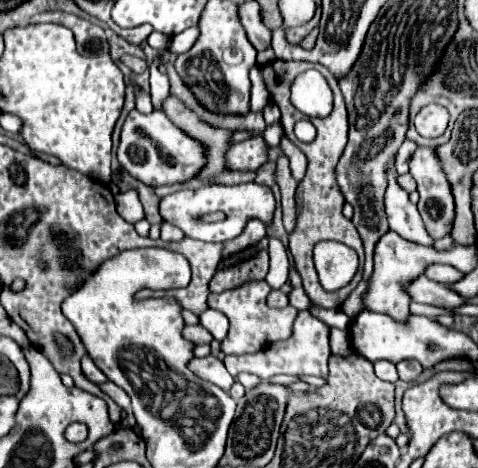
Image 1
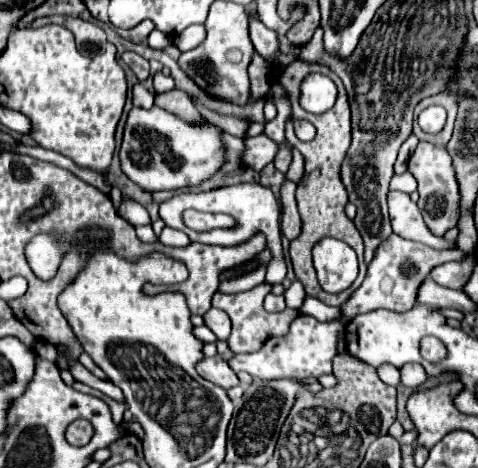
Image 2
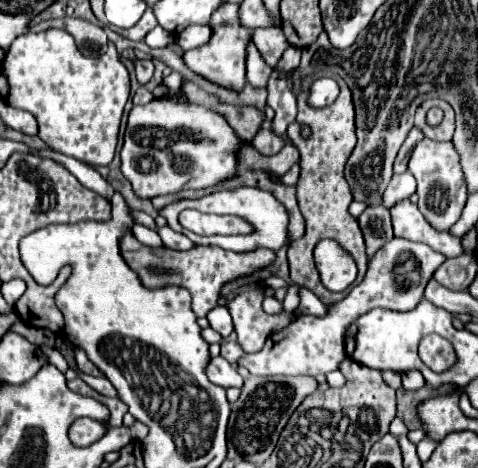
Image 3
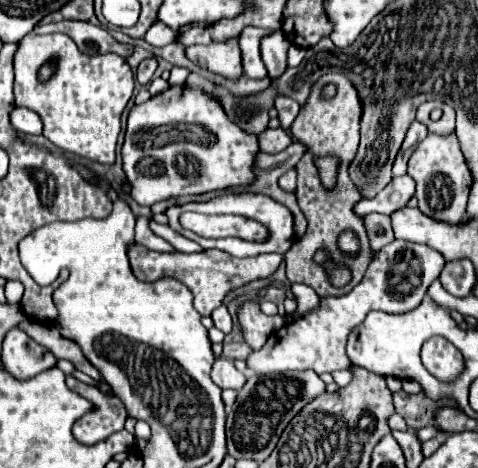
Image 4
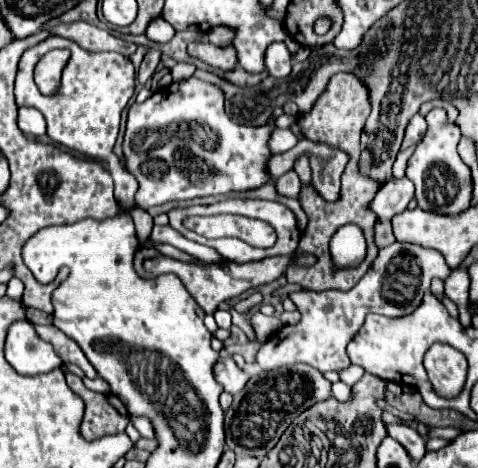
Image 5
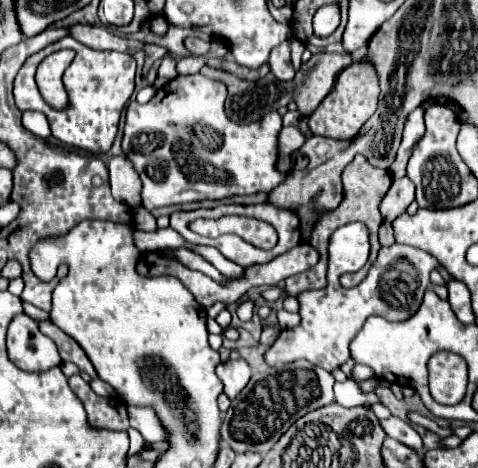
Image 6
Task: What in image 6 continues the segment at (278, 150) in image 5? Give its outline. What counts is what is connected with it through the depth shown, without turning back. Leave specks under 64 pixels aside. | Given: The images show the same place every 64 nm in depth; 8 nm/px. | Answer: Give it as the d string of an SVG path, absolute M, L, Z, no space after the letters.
M296 126L282 128L280 132L280 154L292 154L306 142L306 136Z

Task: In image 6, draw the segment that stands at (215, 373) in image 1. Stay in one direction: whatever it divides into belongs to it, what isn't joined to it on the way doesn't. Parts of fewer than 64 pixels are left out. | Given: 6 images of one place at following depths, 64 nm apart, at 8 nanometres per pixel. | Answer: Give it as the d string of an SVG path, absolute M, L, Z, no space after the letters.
M238 358L238 360L228 360L224 364L218 364L216 374L224 384L224 394L230 400L234 400L238 396L238 392L248 384L252 370L244 358Z

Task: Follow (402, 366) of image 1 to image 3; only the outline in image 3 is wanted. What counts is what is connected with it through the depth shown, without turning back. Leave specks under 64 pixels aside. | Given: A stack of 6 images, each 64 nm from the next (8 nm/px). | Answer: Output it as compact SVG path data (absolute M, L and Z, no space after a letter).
M404 372L402 374L402 386L406 390L418 390L424 386L424 378L418 372Z

